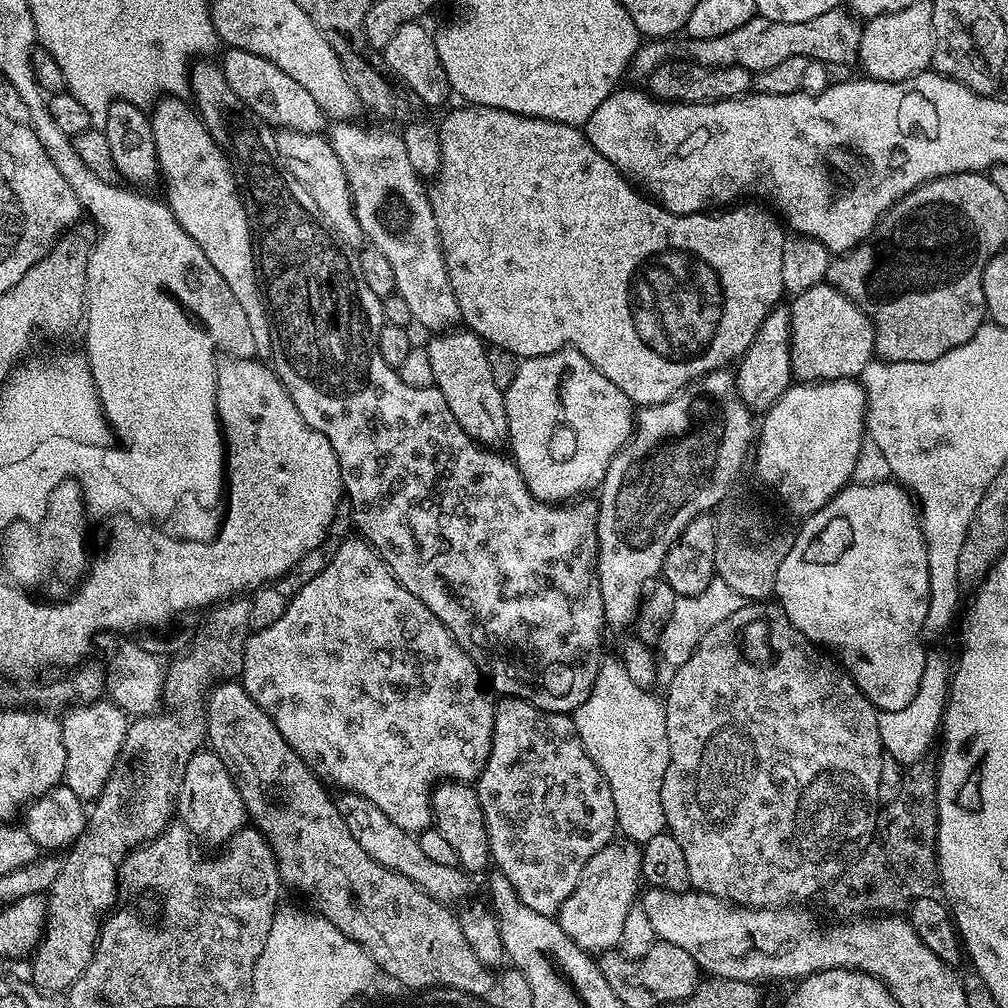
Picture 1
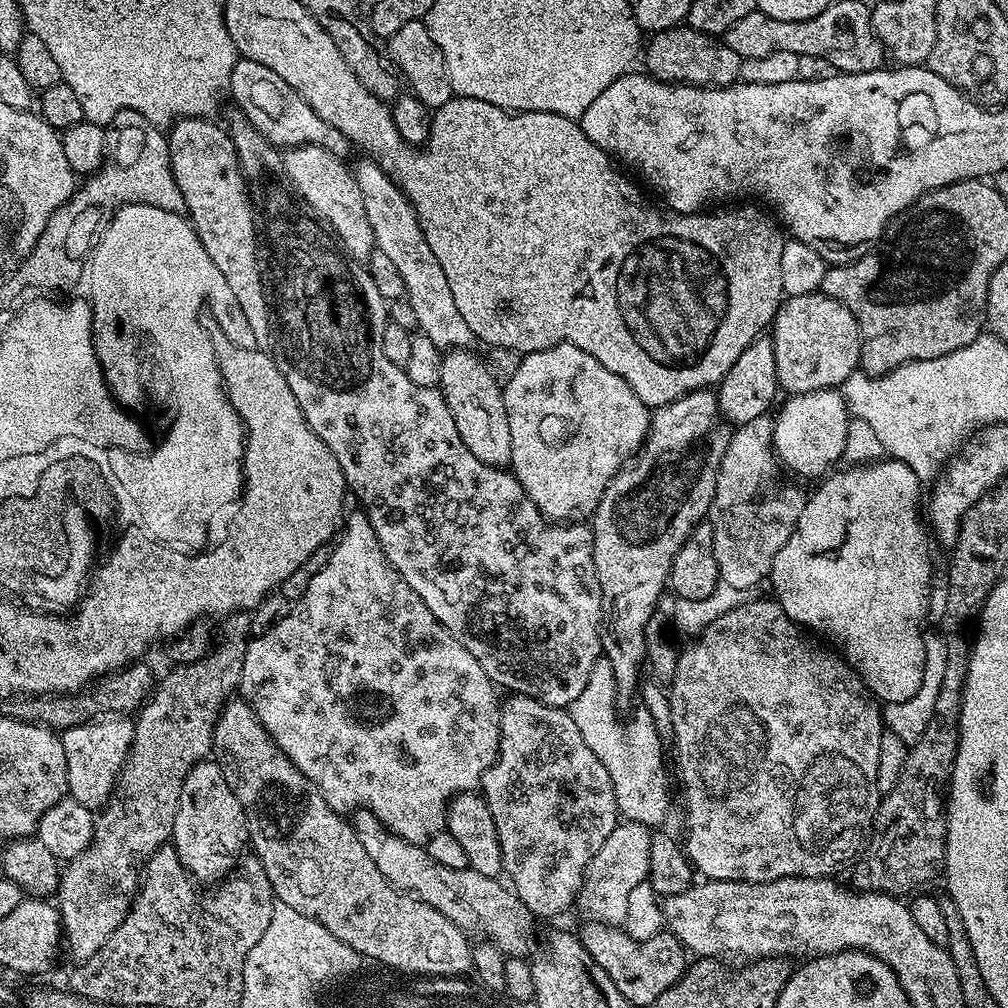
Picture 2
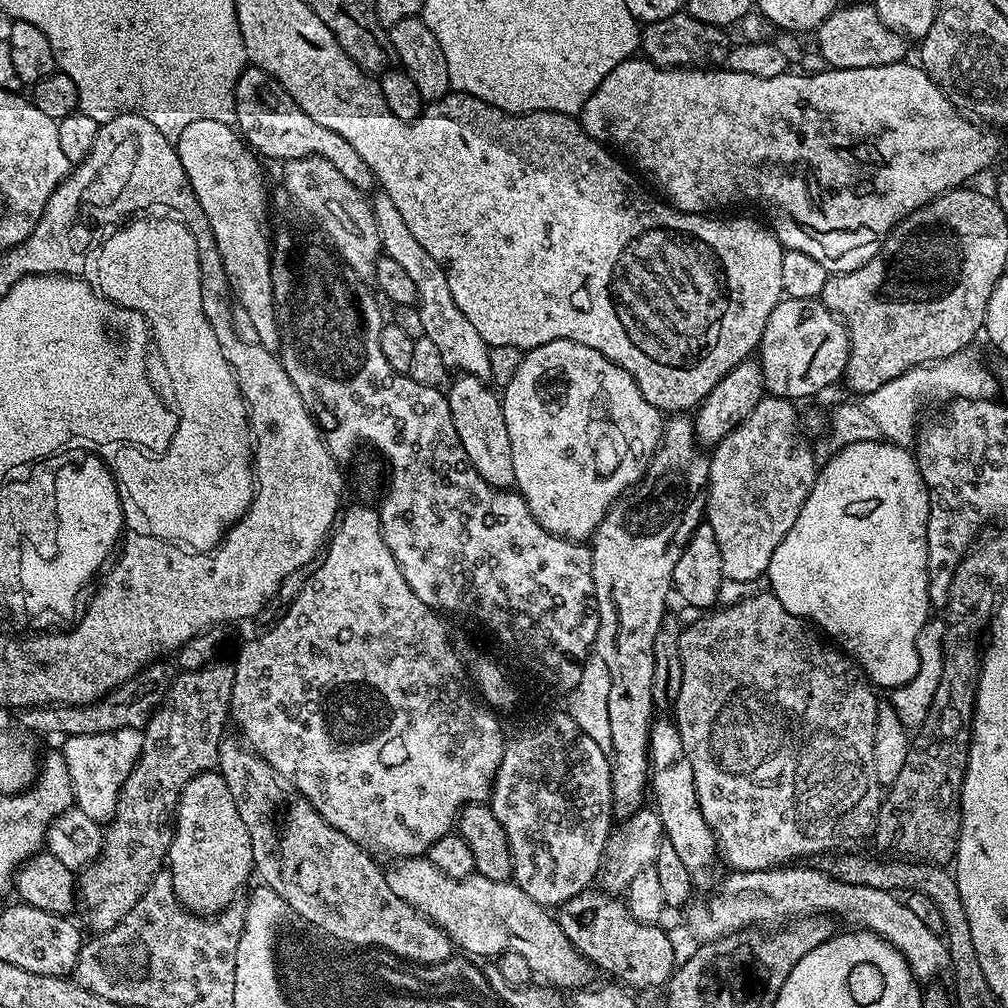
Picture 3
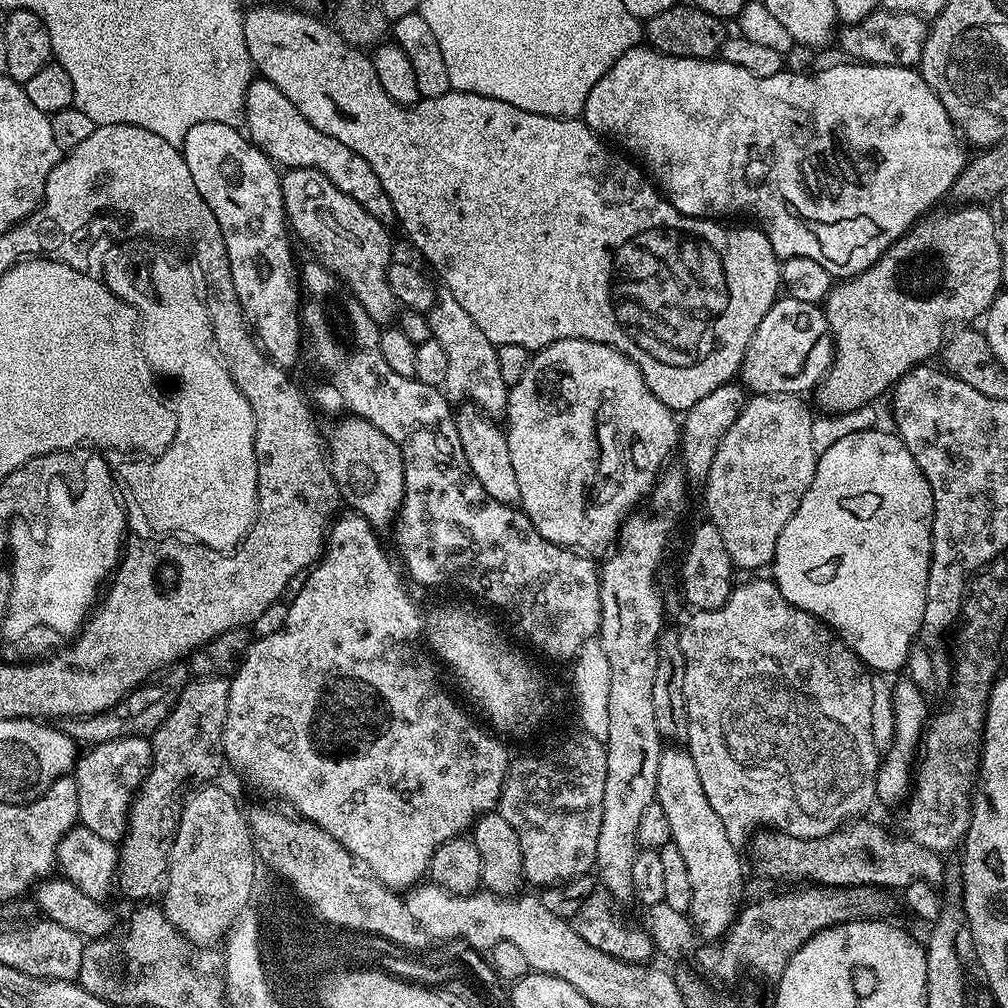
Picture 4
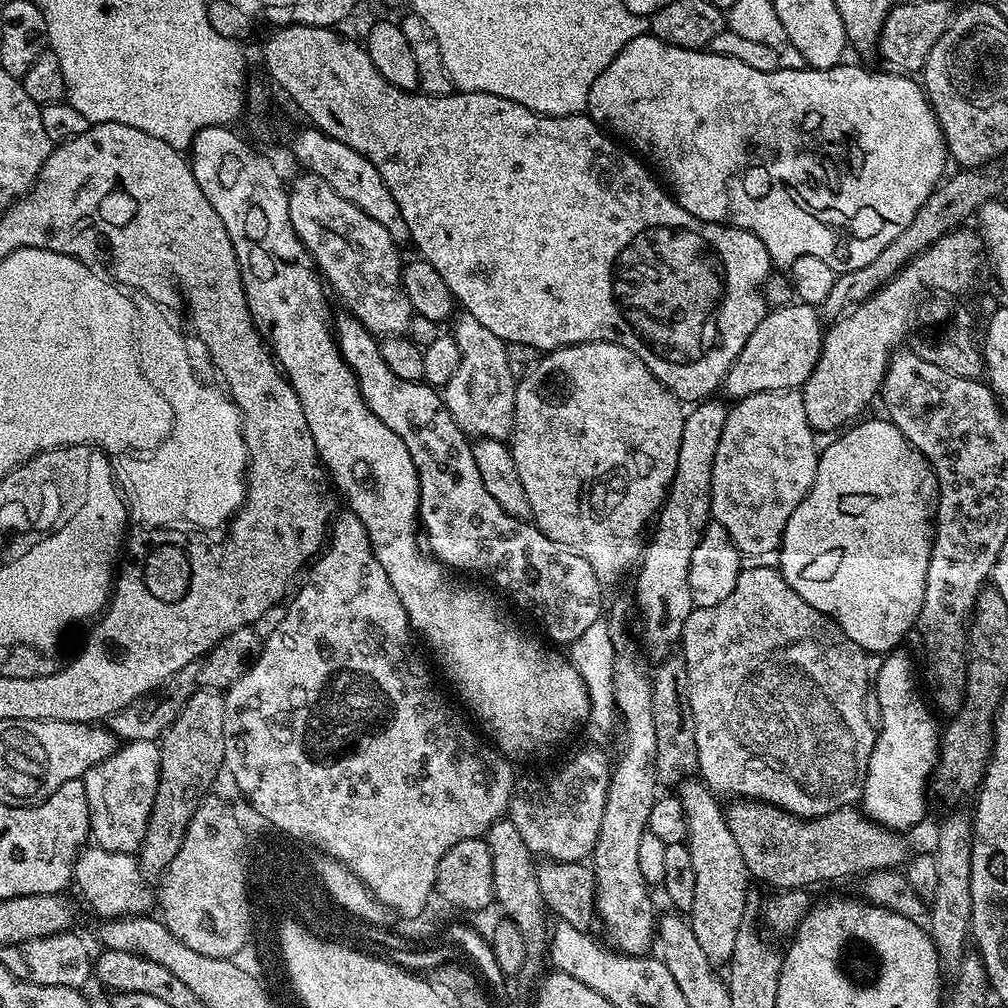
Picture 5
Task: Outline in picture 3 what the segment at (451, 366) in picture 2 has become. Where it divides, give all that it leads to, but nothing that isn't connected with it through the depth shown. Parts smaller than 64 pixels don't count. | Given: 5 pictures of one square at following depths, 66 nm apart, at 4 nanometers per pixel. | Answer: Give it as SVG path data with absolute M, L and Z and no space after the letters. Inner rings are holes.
M460 374L455 378L456 381L453 379L447 385L446 395L450 406L450 418L454 418L454 430L458 430L458 438L462 442L466 458L472 463L472 468L478 470L482 478L486 478L490 486L511 489L516 482L514 454L510 454L510 434L506 434L501 397L497 393L495 396L491 392L493 389L477 376Z

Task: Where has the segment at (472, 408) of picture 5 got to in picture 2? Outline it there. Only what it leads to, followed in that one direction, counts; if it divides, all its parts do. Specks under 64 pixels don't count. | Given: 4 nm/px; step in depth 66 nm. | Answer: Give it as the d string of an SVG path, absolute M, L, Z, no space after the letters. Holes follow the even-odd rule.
M360 159L364 160L354 164L354 171L358 190L362 190L362 202L366 202L366 218L370 218L370 230L374 230L378 251L386 254L386 258L391 258L394 266L398 266L398 271L402 273L402 282L406 282L406 299L414 308L419 331L441 350L471 349L474 337L470 326L466 326L458 306L454 306L450 282L446 282L446 274L442 274L442 266L438 266L438 258L434 258L434 250L430 250L430 242L426 242L426 234L412 204L375 160Z

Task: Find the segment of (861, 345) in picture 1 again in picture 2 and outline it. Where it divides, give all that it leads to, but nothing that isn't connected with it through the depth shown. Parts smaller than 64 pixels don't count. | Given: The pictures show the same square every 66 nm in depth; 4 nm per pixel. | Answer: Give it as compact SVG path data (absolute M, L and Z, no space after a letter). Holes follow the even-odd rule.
M821 291L802 294L801 297L787 297L770 325L770 335L776 348L776 373L780 388L793 396L843 386L846 378L850 378L850 374L860 368L860 327L854 314L846 310L842 302L825 296Z

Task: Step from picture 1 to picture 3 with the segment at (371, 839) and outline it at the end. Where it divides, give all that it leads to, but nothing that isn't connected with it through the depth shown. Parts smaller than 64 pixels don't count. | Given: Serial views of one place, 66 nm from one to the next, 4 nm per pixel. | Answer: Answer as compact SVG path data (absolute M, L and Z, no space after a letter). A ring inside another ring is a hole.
M400 858L389 864L392 865L387 865L384 877L390 890L394 890L394 894L398 894L398 898L402 898L402 902L410 902L410 906L418 909L426 919L433 920L451 938L453 945L461 953L472 958L481 958L480 956L495 958L504 952L522 954L522 958L526 958L526 962L530 962L530 970L533 974L539 979L541 976L544 979L541 981L560 990L565 990L564 988L576 990L591 981L588 979L591 978L592 972L594 973L593 965L588 963L581 952L576 951L570 938L566 938L555 915L549 909L534 902L511 879L491 880L475 874L461 880L450 878L446 874L442 874L442 870L438 870L438 866L434 866L434 862L430 862L427 858Z

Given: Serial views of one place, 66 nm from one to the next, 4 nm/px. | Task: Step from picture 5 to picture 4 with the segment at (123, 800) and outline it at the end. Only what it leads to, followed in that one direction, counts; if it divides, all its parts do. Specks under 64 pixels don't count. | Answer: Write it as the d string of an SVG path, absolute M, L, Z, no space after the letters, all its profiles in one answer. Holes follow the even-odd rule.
M123 736L105 744L89 747L79 757L74 769L78 786L79 823L94 830L98 838L113 842L123 840L128 831L128 812L132 809L132 797L144 781L148 767L152 765L152 745L142 736Z

